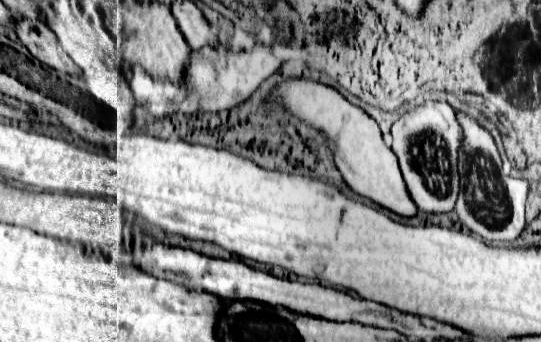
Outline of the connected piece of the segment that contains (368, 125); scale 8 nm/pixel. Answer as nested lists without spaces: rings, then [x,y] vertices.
[[[290,79],[278,85],[272,91],[272,101],[278,101],[290,113],[298,115],[306,123],[326,133],[326,137],[330,139],[330,147],[334,151],[336,167],[340,169],[344,181],[358,195],[372,199],[374,203],[382,205],[384,209],[396,215],[416,217],[418,207],[412,203],[412,197],[408,195],[396,155],[384,145],[382,133],[376,121],[368,117],[360,107],[348,103],[336,89],[314,81],[304,81],[304,79]]]

